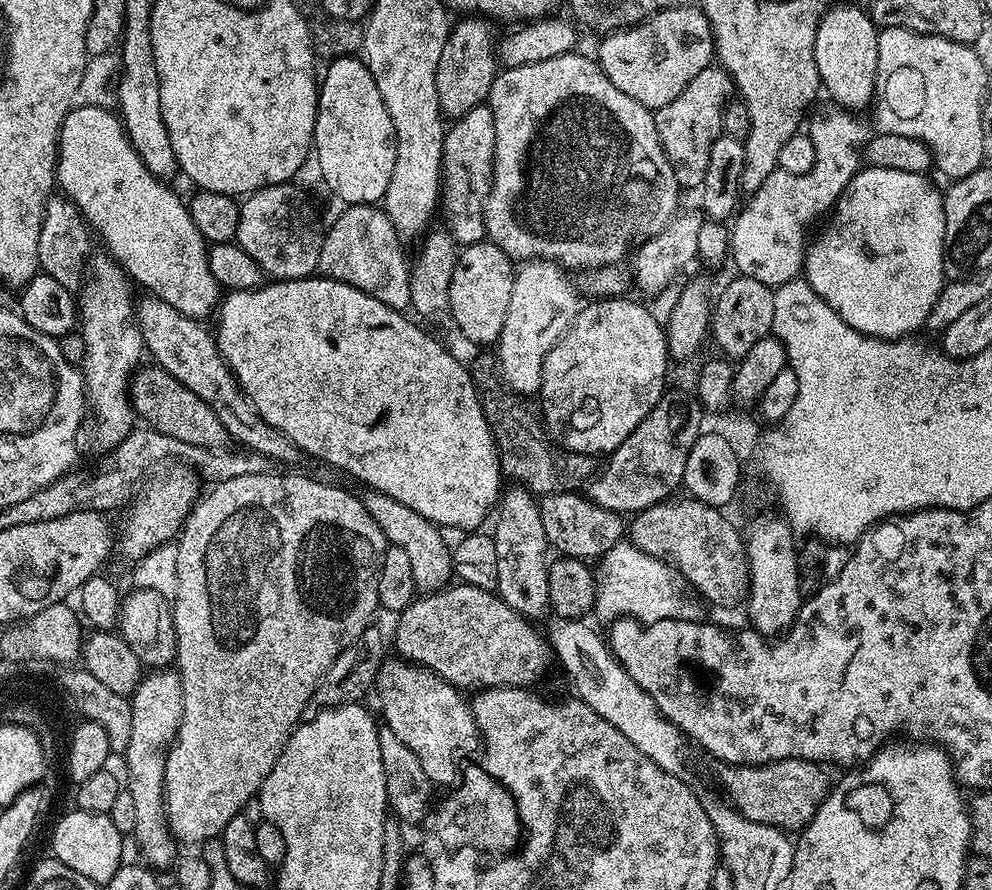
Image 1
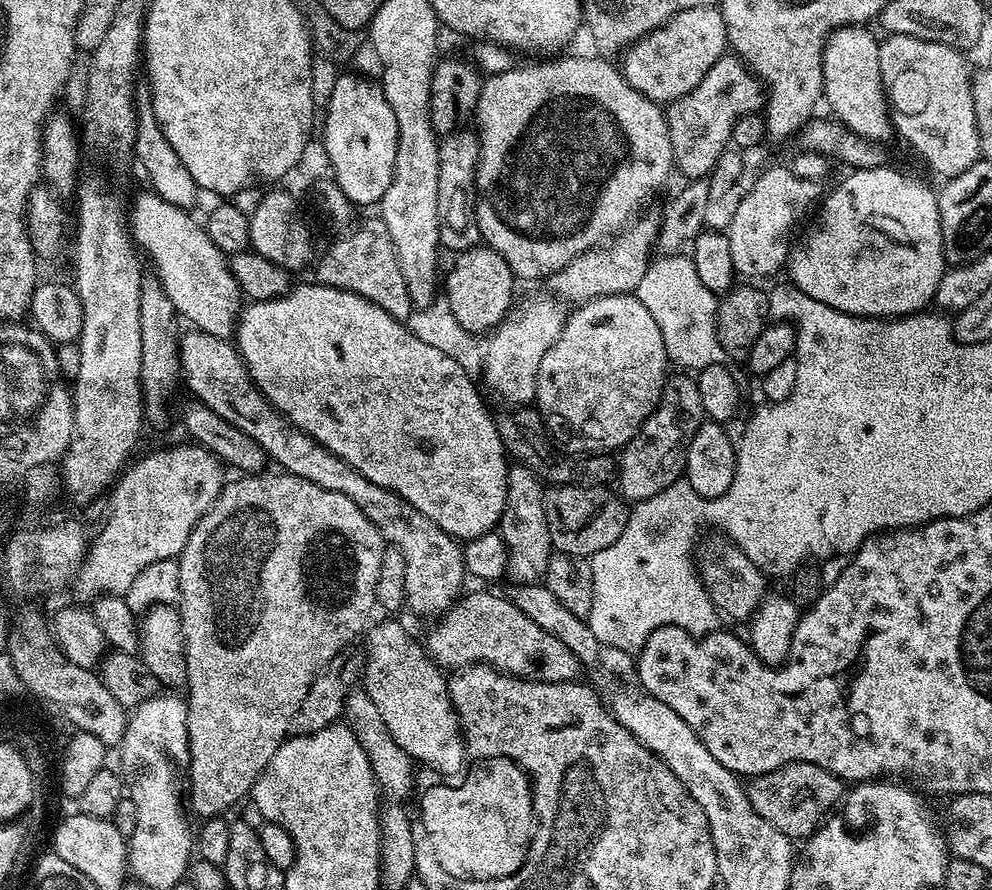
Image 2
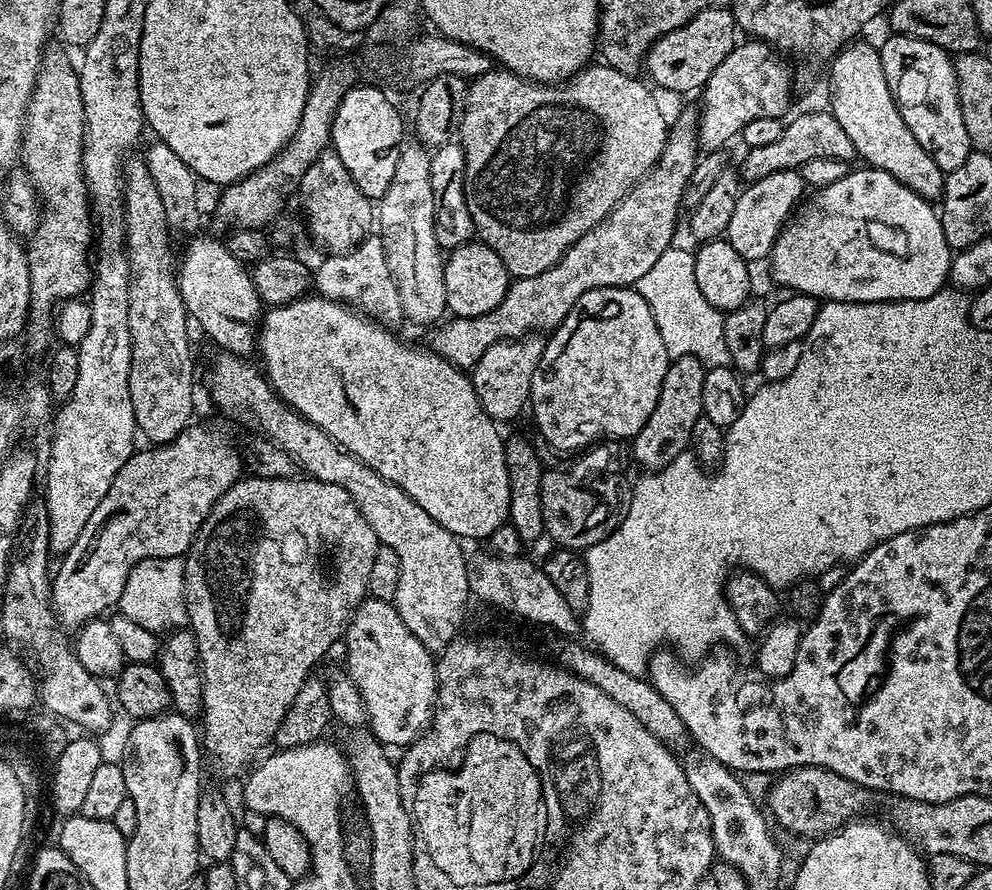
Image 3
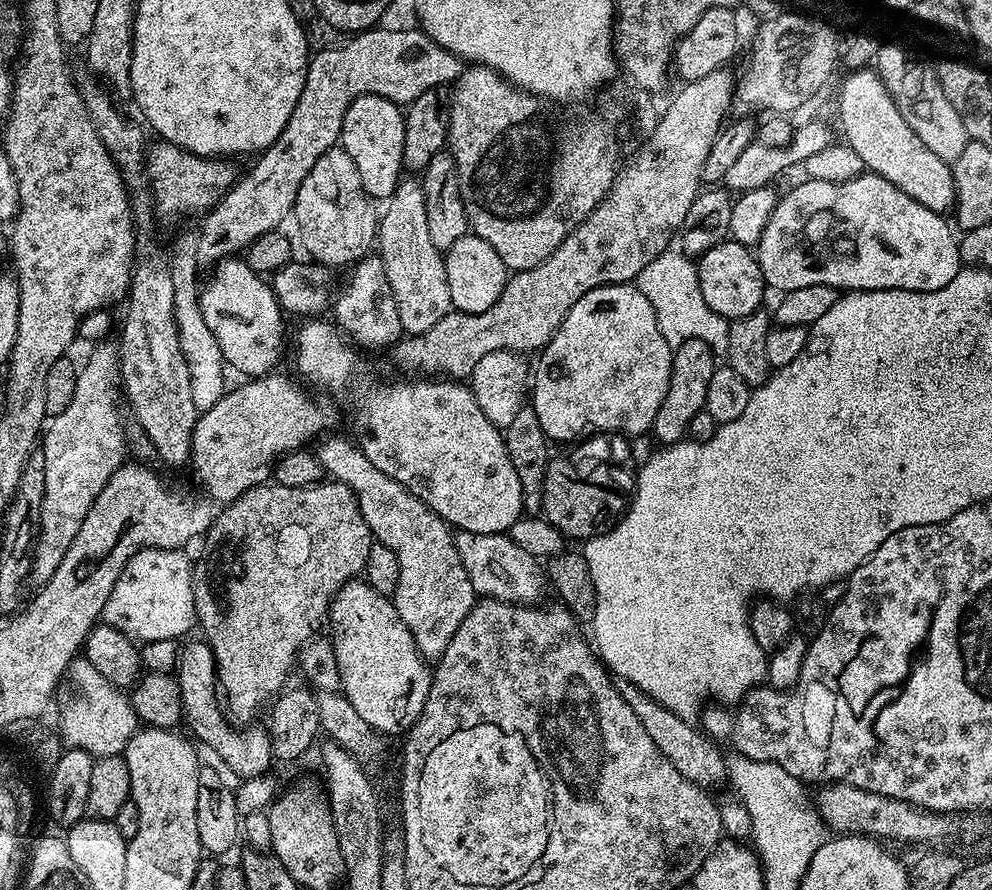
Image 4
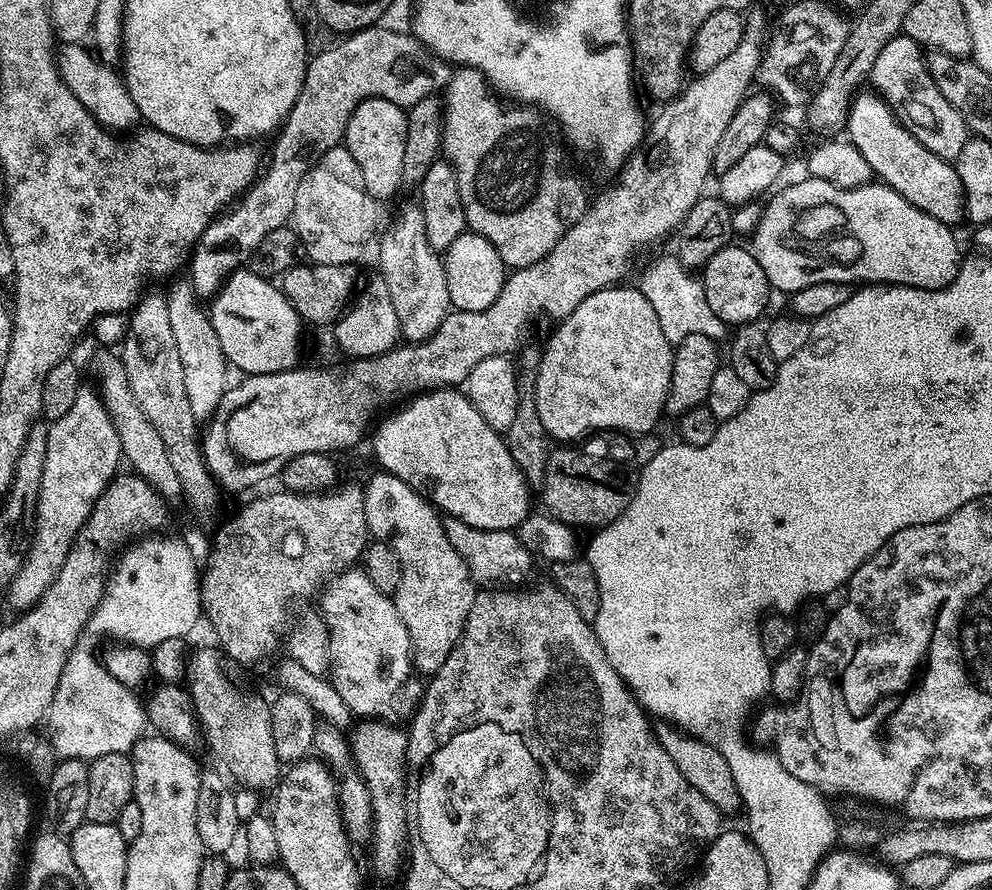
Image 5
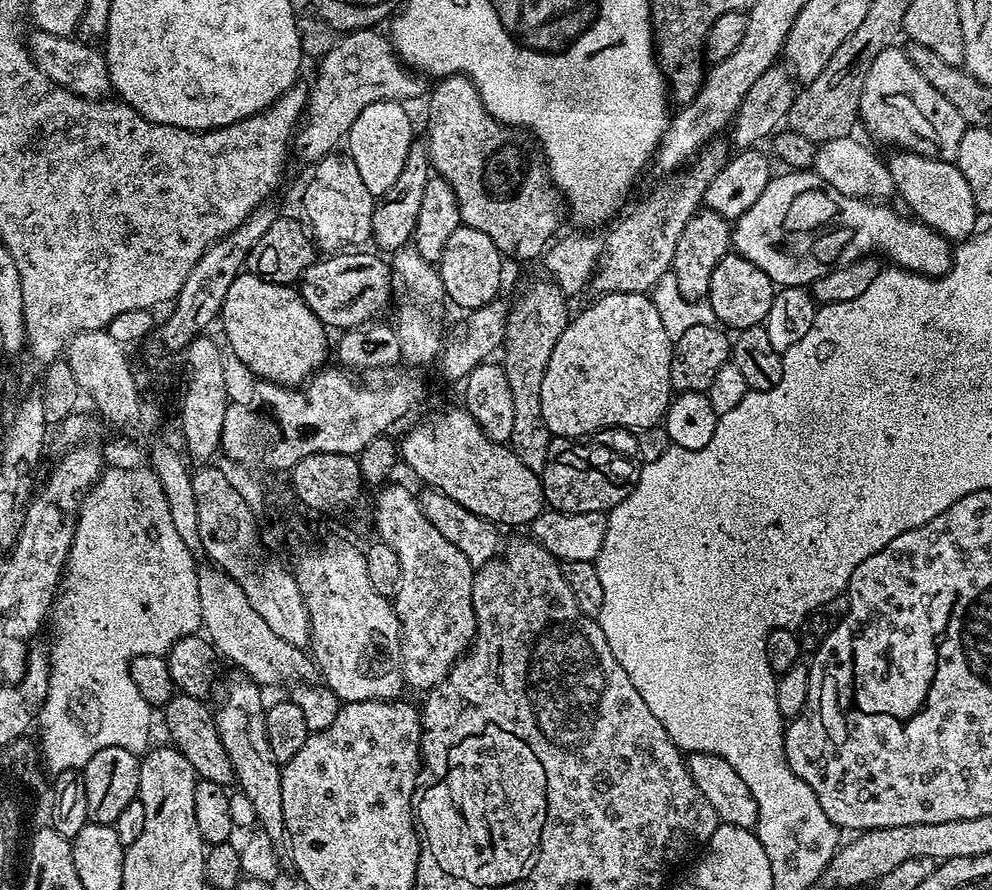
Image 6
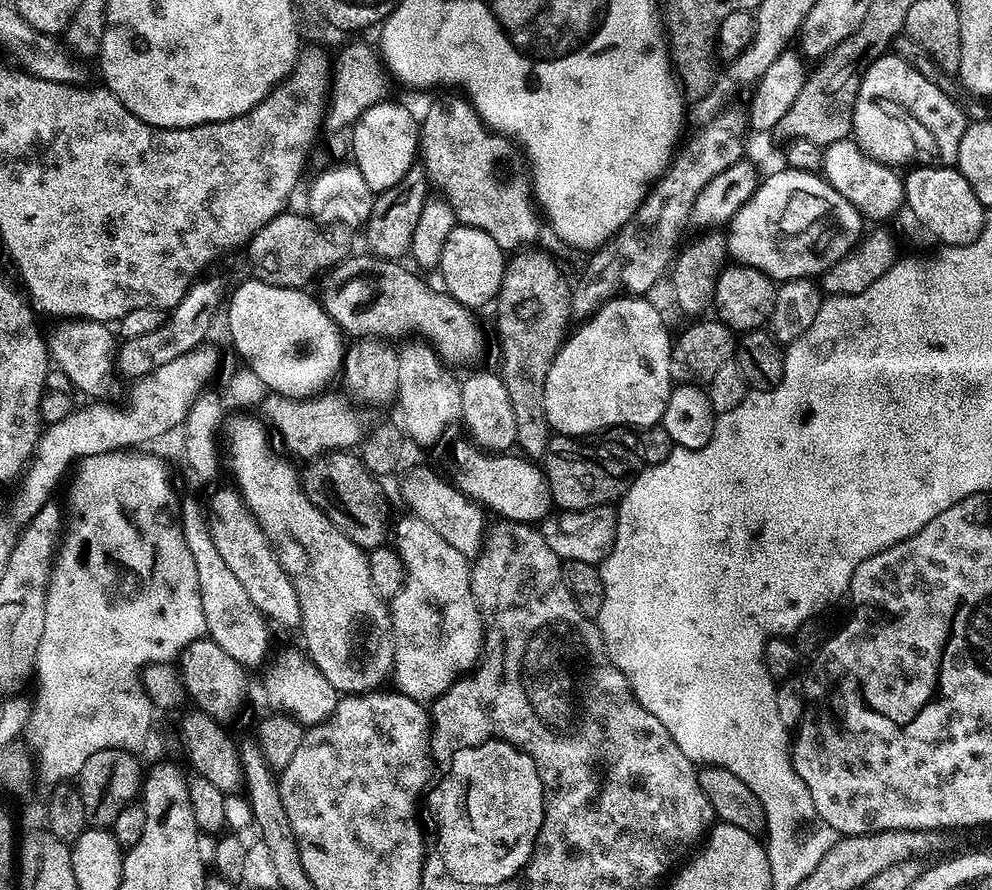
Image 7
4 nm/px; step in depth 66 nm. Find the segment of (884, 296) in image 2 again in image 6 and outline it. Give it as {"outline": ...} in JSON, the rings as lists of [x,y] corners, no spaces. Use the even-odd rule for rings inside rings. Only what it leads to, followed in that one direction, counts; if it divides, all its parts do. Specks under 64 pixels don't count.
{"outline":[[[788,170],[784,172],[785,176],[780,174],[773,175],[772,179],[768,181],[768,185],[762,194],[758,194],[758,200],[754,202],[748,210],[742,213],[739,218],[734,221],[732,230],[732,248],[735,255],[746,258],[750,262],[754,262],[754,266],[758,266],[758,270],[762,270],[762,274],[766,274],[772,279],[772,283],[777,286],[811,286],[819,276],[824,276],[830,271],[833,266],[841,263],[840,255],[853,244],[856,248],[861,248],[861,253],[868,254],[874,244],[877,244],[886,255],[889,256],[891,263],[898,268],[904,268],[908,272],[919,272],[921,276],[943,276],[949,268],[952,267],[952,257],[954,255],[953,249],[950,247],[950,241],[945,236],[939,236],[932,228],[927,228],[915,218],[909,218],[907,215],[899,216],[892,208],[887,208],[889,205],[884,202],[865,202],[862,200],[855,200],[846,194],[842,194],[838,190],[834,190],[834,186],[830,186],[826,181],[817,176],[815,171],[797,171]]]}

